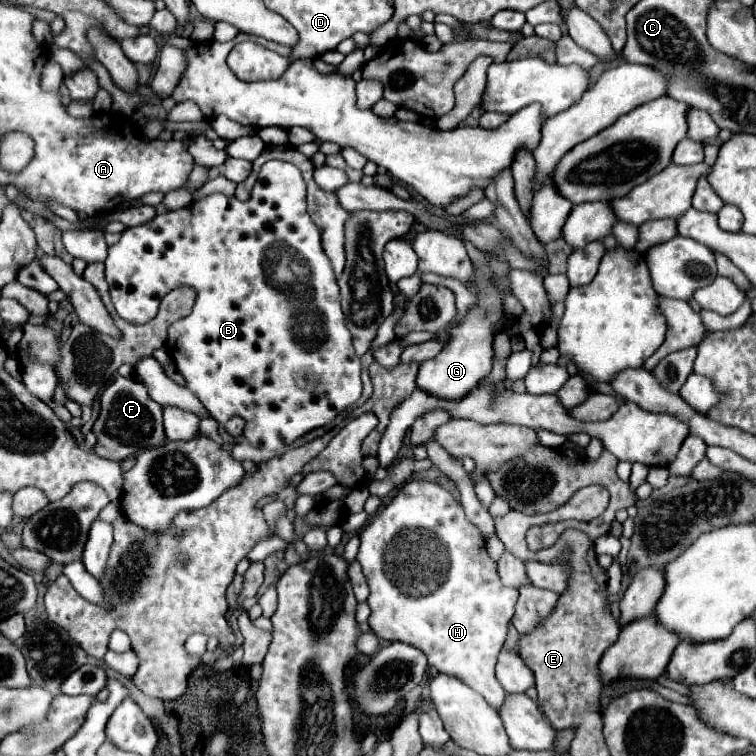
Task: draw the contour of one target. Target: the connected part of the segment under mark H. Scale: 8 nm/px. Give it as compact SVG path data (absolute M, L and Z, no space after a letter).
M411 479L407 481L399 491L397 495L385 505L381 507L371 519L369 523L365 525L365 529L359 533L359 539L361 539L361 547L359 547L359 553L357 553L357 561L361 563L363 567L363 575L369 583L369 607L371 607L371 617L369 617L369 625L373 629L373 633L379 637L379 639L385 639L385 641L403 641L403 643L411 643L415 647L419 647L421 651L425 651L427 655L427 661L429 661L429 667L435 667L437 671L443 671L447 675L457 675L459 679L463 679L471 689L475 689L477 693L481 693L485 697L485 701L491 705L491 707L499 707L505 699L505 691L503 687L499 685L499 681L495 679L495 663L497 663L497 655L503 647L503 641L507 637L507 625L513 617L513 607L517 603L517 595L519 591L511 589L511 587L503 587L499 575L497 575L497 565L489 559L487 551L485 551L485 541L483 537L479 535L477 527L473 527L467 519L465 519L465 511L463 507L453 499L453 495L449 491L445 491L441 485L437 483L431 483L431 481L419 481L419 479Z

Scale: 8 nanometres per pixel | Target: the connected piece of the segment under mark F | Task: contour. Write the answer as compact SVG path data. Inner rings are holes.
M117 375L101 395L101 415L93 425L93 433L97 435L97 455L111 461L123 461L141 449L163 445L163 409L149 397L147 387L141 381Z

